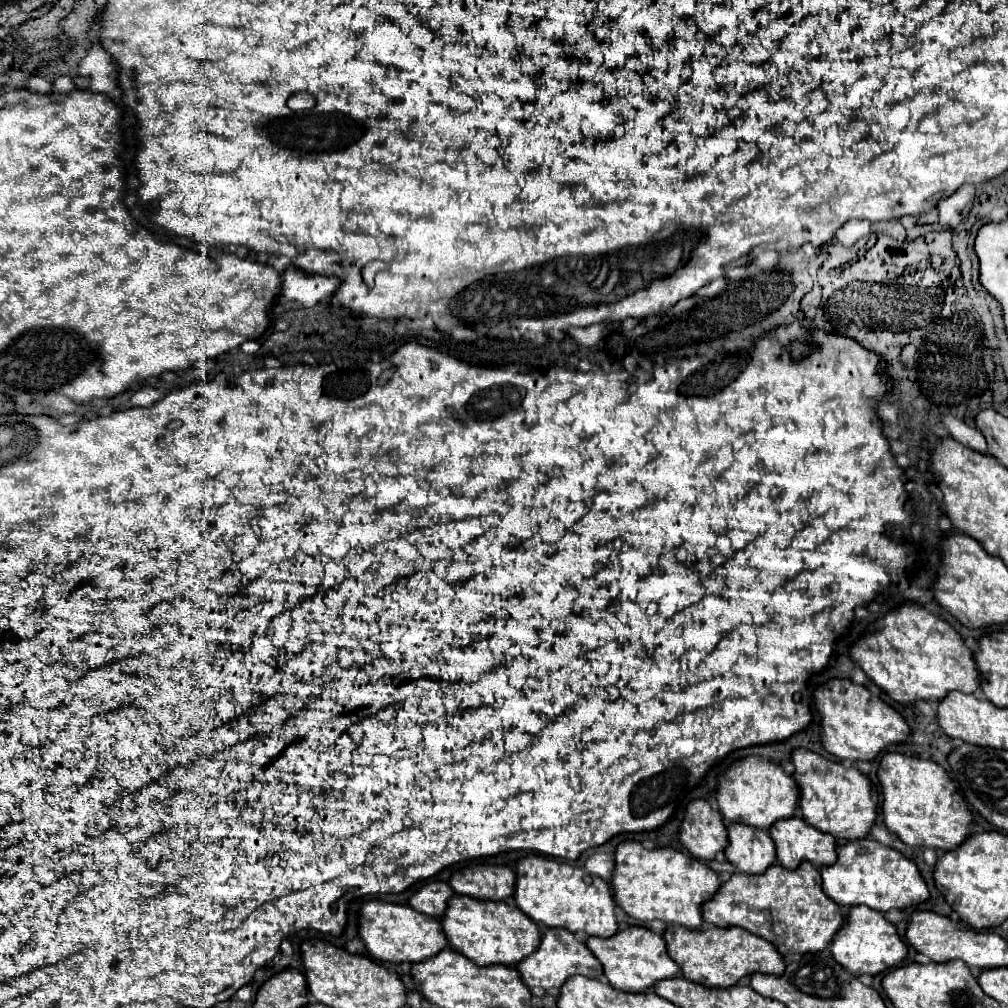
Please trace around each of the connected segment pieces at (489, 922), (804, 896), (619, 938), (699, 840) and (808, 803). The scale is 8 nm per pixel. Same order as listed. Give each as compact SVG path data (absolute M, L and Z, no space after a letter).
M454 896L448 902L446 914L442 916L442 926L450 944L468 956L474 964L488 966L488 964L504 964L516 966L520 960L536 952L540 946L542 932L534 920L524 916L514 902L488 902L476 900L468 896Z
M802 862L796 870L770 866L762 874L736 872L704 904L704 920L718 928L738 926L772 942L782 956L822 952L844 926L842 908L820 888L820 870Z
M632 926L628 930L620 930L612 938L588 938L586 946L604 966L608 982L624 992L646 992L660 980L680 976L680 966L676 966L676 962L668 956L664 938L648 928Z
M694 800L686 806L686 818L678 836L698 860L714 860L728 846L724 818L706 800Z
M796 750L792 762L796 766L794 778L800 786L800 814L808 824L840 840L870 836L870 828L878 816L878 802L872 794L872 782L858 768L830 762L810 750Z

